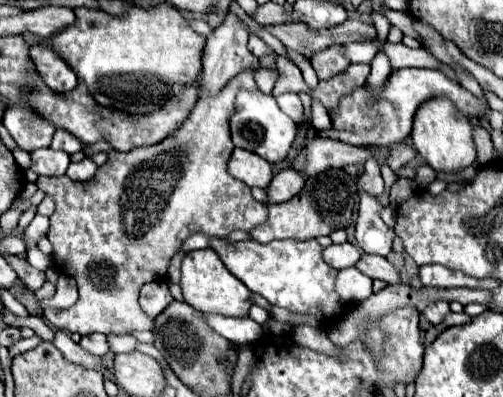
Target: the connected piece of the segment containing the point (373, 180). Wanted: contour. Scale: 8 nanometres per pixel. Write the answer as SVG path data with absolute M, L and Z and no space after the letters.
M373 156L365 162L365 174L358 178L357 188L359 191L367 192L367 194L374 197L383 192L383 178L381 178L379 162Z

